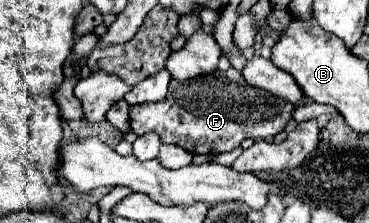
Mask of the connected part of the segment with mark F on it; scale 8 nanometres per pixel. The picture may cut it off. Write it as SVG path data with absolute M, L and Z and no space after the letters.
M215 70L195 80L171 80L171 90L165 100L131 106L131 130L141 136L157 132L163 144L177 144L191 154L221 154L235 150L245 138L267 138L285 130L293 118L295 104L279 100L259 88L251 88L239 70Z

